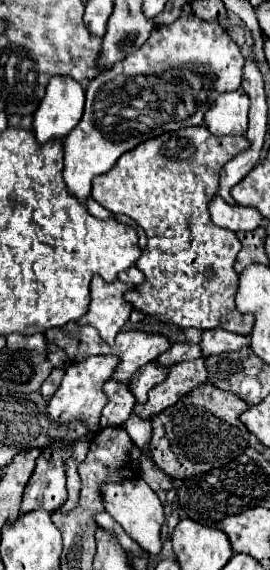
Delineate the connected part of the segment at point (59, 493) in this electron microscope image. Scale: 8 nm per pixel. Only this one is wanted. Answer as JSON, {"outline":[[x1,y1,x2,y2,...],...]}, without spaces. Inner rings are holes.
{"outline":[[50,445,36,459,36,469,24,489,20,513,30,513,34,509,44,509,48,513,60,509,66,499,66,469,64,459,70,455,66,445]]}

